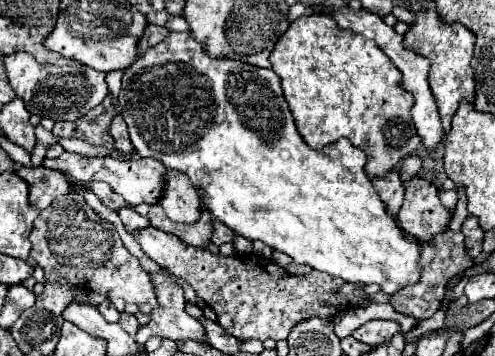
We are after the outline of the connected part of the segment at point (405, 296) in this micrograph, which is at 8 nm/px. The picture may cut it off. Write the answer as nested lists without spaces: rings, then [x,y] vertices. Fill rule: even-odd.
[[[446,230],[444,234],[440,234],[440,238],[436,238],[436,242],[422,242],[422,266],[424,266],[424,272],[422,272],[420,282],[416,286],[408,286],[408,290],[400,290],[400,294],[390,296],[390,302],[394,304],[396,312],[408,314],[416,320],[430,318],[434,312],[438,312],[442,298],[446,294],[446,282],[452,276],[458,276],[466,268],[474,266],[474,260],[466,254],[464,234],[454,232],[454,230]]]

